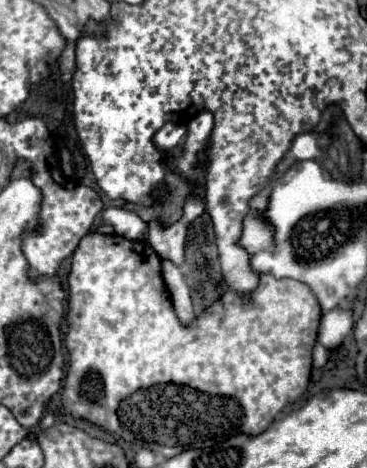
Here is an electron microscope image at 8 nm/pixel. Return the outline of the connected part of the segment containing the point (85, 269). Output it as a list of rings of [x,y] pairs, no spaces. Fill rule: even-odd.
[[[91,231],[85,235],[71,261],[71,273],[69,273],[69,331],[67,331],[67,349],[69,349],[69,371],[63,387],[63,403],[69,409],[73,417],[87,419],[91,423],[101,425],[103,429],[119,435],[123,441],[133,443],[133,445],[145,445],[145,447],[155,447],[155,445],[167,445],[175,447],[181,445],[185,449],[203,449],[211,441],[225,441],[237,433],[251,433],[257,435],[273,423],[275,415],[289,403],[297,401],[311,377],[311,351],[317,341],[317,327],[319,327],[319,317],[321,309],[319,303],[315,303],[315,295],[311,293],[305,283],[299,283],[295,279],[277,279],[271,275],[259,275],[259,285],[253,293],[249,295],[237,295],[235,291],[229,291],[225,287],[225,279],[219,281],[219,299],[215,299],[209,307],[203,309],[203,313],[191,321],[191,323],[181,323],[181,319],[175,313],[171,295],[167,291],[167,283],[163,279],[163,269],[161,269],[161,257],[155,253],[155,249],[147,241],[131,241],[121,235],[105,235],[99,231]]]

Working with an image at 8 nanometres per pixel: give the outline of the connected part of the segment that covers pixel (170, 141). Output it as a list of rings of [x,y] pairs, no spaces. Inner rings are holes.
[[[165,123],[153,137],[153,143],[161,149],[161,151],[169,151],[173,149],[187,133],[185,125],[177,125],[177,123]]]

